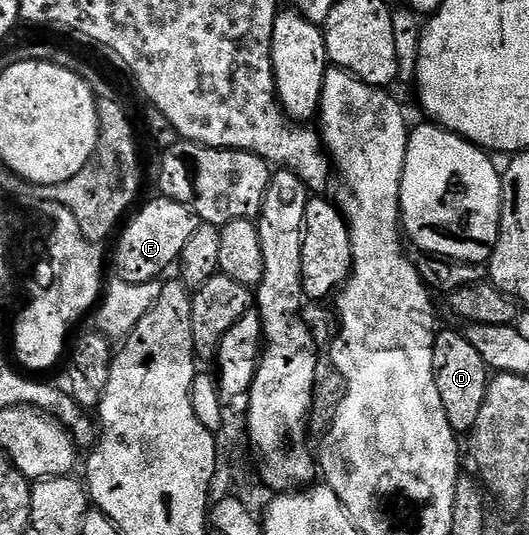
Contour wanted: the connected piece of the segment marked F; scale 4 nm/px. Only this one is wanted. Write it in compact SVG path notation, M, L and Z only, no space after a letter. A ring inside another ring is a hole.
M155 196L148 206L138 207L139 215L128 221L118 235L119 247L115 250L115 270L118 281L129 284L156 281L167 269L174 267L183 254L185 244L197 232L200 220L190 208L177 200ZM128 225L128 226L127 226ZM127 226L127 227L126 227Z

